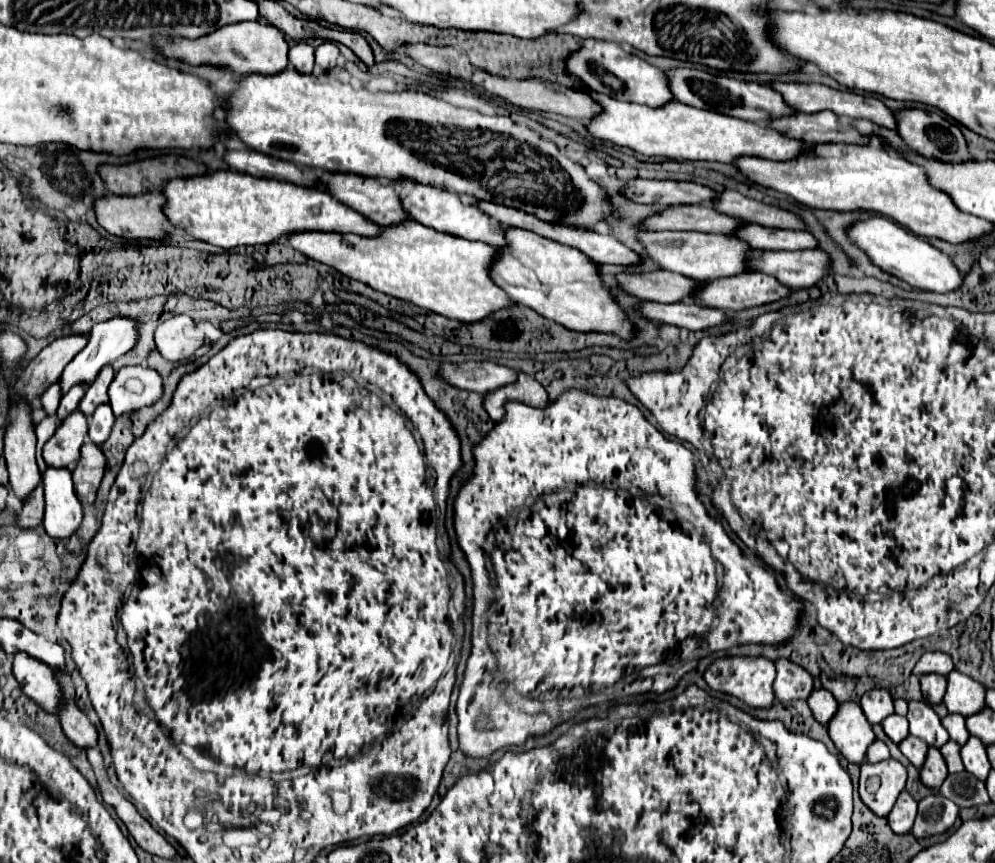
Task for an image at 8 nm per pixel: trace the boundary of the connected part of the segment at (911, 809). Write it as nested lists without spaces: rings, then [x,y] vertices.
[[[904,790],[894,808],[890,810],[888,814],[888,822],[890,822],[890,828],[896,832],[896,834],[906,834],[912,830],[912,824],[914,824],[914,818],[916,818],[916,808],[918,808],[918,802]]]

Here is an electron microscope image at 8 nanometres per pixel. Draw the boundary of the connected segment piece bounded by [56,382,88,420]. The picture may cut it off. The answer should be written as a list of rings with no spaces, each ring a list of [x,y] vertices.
[[[78,382],[78,384],[74,384],[64,396],[62,396],[62,400],[60,400],[60,406],[58,406],[58,418],[62,420],[64,416],[68,416],[72,410],[76,410],[78,408],[78,404],[80,404],[80,400],[82,400],[82,396],[84,396],[84,392],[86,392],[86,384],[84,382]]]

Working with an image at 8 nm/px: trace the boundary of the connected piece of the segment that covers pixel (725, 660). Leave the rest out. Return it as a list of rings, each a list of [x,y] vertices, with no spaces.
[[[722,656],[716,658],[704,672],[704,680],[712,690],[734,694],[748,706],[770,706],[774,702],[772,694],[774,676],[776,676],[774,662],[764,656]]]

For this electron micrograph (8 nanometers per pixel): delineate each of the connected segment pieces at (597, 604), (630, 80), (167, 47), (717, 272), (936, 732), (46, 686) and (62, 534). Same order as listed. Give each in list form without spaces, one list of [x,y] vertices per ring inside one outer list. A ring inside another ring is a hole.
[[[568,390],[568,392],[564,392],[564,394],[562,394],[562,396],[560,396],[560,398],[558,398],[558,400],[556,400],[556,402],[550,402],[550,404],[548,404],[548,408],[544,408],[544,410],[540,410],[540,408],[532,408],[532,406],[526,406],[526,404],[518,404],[518,402],[510,402],[510,404],[508,404],[508,406],[506,406],[506,416],[504,416],[504,420],[502,420],[502,422],[498,422],[498,424],[496,424],[496,426],[494,426],[494,430],[492,430],[492,434],[488,434],[488,438],[484,438],[484,442],[480,442],[480,446],[476,446],[476,450],[474,450],[474,456],[476,456],[476,472],[474,472],[474,478],[472,478],[472,480],[470,480],[470,482],[468,482],[468,484],[464,484],[464,486],[462,486],[462,490],[460,490],[460,494],[458,494],[458,498],[456,498],[456,502],[454,502],[454,512],[456,512],[456,516],[454,516],[454,526],[456,526],[456,534],[458,534],[458,544],[460,544],[460,548],[462,548],[462,550],[464,550],[464,554],[466,554],[466,558],[468,558],[468,564],[470,564],[470,568],[472,568],[472,578],[474,578],[474,618],[472,618],[472,633],[471,633],[471,643],[472,643],[472,649],[471,649],[471,654],[470,654],[470,656],[469,656],[469,658],[468,658],[468,668],[466,668],[466,676],[464,676],[464,682],[462,682],[462,688],[460,688],[460,698],[458,698],[458,704],[456,704],[456,712],[458,712],[458,720],[460,720],[460,724],[458,724],[458,738],[460,738],[460,748],[462,748],[462,750],[464,750],[464,752],[466,752],[466,754],[468,754],[468,756],[476,756],[476,758],[482,758],[482,756],[490,756],[490,754],[492,754],[492,752],[495,752],[495,751],[496,751],[496,750],[498,750],[498,749],[505,749],[505,748],[510,748],[510,747],[513,747],[513,746],[519,746],[519,745],[522,745],[522,744],[524,744],[524,743],[525,743],[525,741],[526,741],[526,740],[527,740],[527,739],[528,739],[528,737],[530,737],[530,736],[541,736],[541,735],[543,735],[543,734],[546,734],[546,733],[548,733],[548,732],[549,732],[549,731],[550,731],[550,730],[551,730],[551,729],[552,729],[552,728],[551,728],[551,727],[552,727],[552,718],[551,718],[551,716],[550,716],[550,715],[549,715],[549,714],[547,714],[547,713],[540,713],[540,714],[537,714],[537,715],[533,715],[533,716],[530,716],[530,715],[529,715],[529,714],[524,714],[524,711],[522,711],[522,710],[519,710],[519,709],[518,709],[518,710],[517,710],[517,709],[516,709],[516,710],[515,710],[515,709],[511,709],[511,706],[510,706],[510,704],[509,704],[509,703],[508,703],[508,702],[507,702],[507,700],[506,700],[506,699],[505,699],[505,698],[504,698],[504,691],[506,691],[506,689],[507,689],[507,685],[506,685],[506,684],[501,684],[501,683],[491,683],[491,673],[490,673],[490,672],[488,672],[488,671],[486,671],[486,670],[485,670],[485,671],[483,671],[483,670],[482,670],[482,669],[481,669],[481,670],[480,670],[480,654],[482,654],[482,649],[489,649],[489,645],[488,645],[488,632],[490,632],[490,646],[492,646],[492,650],[494,650],[494,652],[496,652],[496,656],[498,656],[498,666],[500,666],[500,678],[504,678],[504,682],[510,682],[510,684],[512,684],[512,686],[514,686],[514,688],[516,688],[516,690],[520,690],[520,692],[522,692],[522,694],[532,694],[532,696],[538,696],[538,698],[540,698],[540,700],[544,700],[544,698],[548,698],[548,696],[550,696],[550,698],[552,698],[552,694],[558,694],[558,692],[560,692],[560,690],[562,690],[562,688],[574,688],[574,686],[582,686],[582,688],[588,688],[588,686],[592,686],[592,684],[614,684],[614,682],[620,682],[620,680],[622,680],[622,678],[624,678],[624,676],[628,676],[628,674],[630,674],[630,676],[636,676],[636,678],[634,678],[634,680],[630,680],[630,682],[626,682],[626,685],[625,685],[625,686],[624,686],[624,687],[623,687],[623,688],[621,688],[621,689],[620,689],[620,688],[618,688],[618,687],[617,687],[617,685],[615,685],[615,686],[612,686],[612,687],[608,687],[608,686],[604,686],[604,687],[602,687],[602,688],[601,688],[601,689],[600,689],[600,690],[599,690],[599,691],[597,691],[597,692],[594,692],[594,691],[591,691],[591,692],[590,692],[590,693],[589,693],[589,694],[588,694],[588,695],[587,695],[587,696],[586,696],[586,695],[584,695],[584,696],[583,696],[583,697],[581,697],[581,698],[580,698],[580,699],[579,699],[579,701],[580,701],[580,708],[587,708],[587,707],[590,707],[590,706],[597,706],[597,705],[599,705],[599,704],[601,704],[601,703],[602,703],[602,695],[615,695],[615,696],[617,696],[617,697],[616,697],[616,698],[618,698],[618,697],[620,697],[620,695],[621,695],[621,696],[623,696],[623,697],[625,697],[625,696],[632,696],[632,695],[641,695],[641,694],[644,694],[644,693],[648,693],[648,690],[654,690],[654,692],[664,692],[664,690],[666,690],[666,688],[674,688],[674,686],[676,686],[676,684],[678,684],[678,680],[680,680],[680,678],[682,678],[682,676],[684,676],[684,674],[686,674],[686,672],[690,672],[690,671],[692,671],[692,670],[693,670],[693,669],[694,669],[694,668],[695,668],[695,667],[696,667],[696,666],[697,666],[697,663],[698,663],[698,661],[699,661],[699,660],[700,660],[700,659],[701,659],[701,658],[703,658],[703,657],[706,657],[706,656],[708,656],[708,655],[710,655],[710,654],[711,654],[711,653],[713,653],[713,652],[719,652],[719,651],[727,651],[727,650],[729,650],[729,649],[730,649],[730,648],[731,648],[731,647],[734,647],[734,644],[748,644],[748,642],[752,642],[752,644],[782,644],[782,642],[784,642],[784,640],[788,640],[788,638],[790,638],[790,636],[794,636],[794,630],[796,630],[796,624],[798,624],[798,614],[800,614],[800,608],[802,608],[802,606],[800,606],[800,602],[794,602],[794,600],[792,600],[792,598],[790,598],[790,596],[788,596],[788,594],[784,594],[784,592],[782,592],[782,590],[780,590],[780,588],[778,588],[778,584],[776,584],[776,576],[774,576],[774,572],[770,572],[770,570],[766,570],[766,568],[762,568],[762,566],[754,566],[754,564],[752,564],[752,562],[750,562],[750,560],[748,560],[748,558],[746,558],[746,556],[744,556],[744,554],[742,554],[742,552],[740,552],[740,548],[738,548],[738,546],[736,546],[736,544],[734,544],[734,542],[732,542],[732,540],[730,540],[730,538],[728,538],[728,536],[726,536],[726,532],[724,532],[724,528],[722,528],[722,526],[720,526],[720,524],[718,524],[718,522],[716,522],[716,520],[714,520],[714,518],[710,518],[710,516],[708,516],[708,514],[706,514],[706,510],[704,510],[704,506],[702,506],[702,502],[700,502],[700,500],[698,500],[698,496],[696,496],[696,492],[694,492],[694,462],[692,462],[692,452],[690,452],[690,450],[688,450],[688,448],[686,448],[686,446],[684,446],[684,444],[680,444],[680,442],[672,442],[672,440],[668,440],[668,438],[666,438],[666,436],[664,436],[664,434],[662,434],[662,432],[658,432],[658,430],[656,430],[656,428],[654,428],[654,426],[652,426],[652,424],[650,424],[650,422],[648,422],[648,420],[646,420],[646,418],[644,418],[644,414],[642,414],[642,412],[640,412],[640,410],[638,410],[638,408],[636,408],[636,406],[632,406],[632,404],[628,404],[628,402],[624,402],[624,400],[618,400],[618,398],[598,398],[598,396],[592,396],[592,394],[586,394],[586,392],[582,392],[582,390]],[[550,480],[558,480],[558,482],[556,482],[556,484],[554,484],[554,486],[556,486],[556,490],[554,490],[554,492],[552,492],[552,484],[550,484]],[[642,496],[656,496],[656,504],[652,504],[652,502],[650,502],[650,500],[648,500],[648,498],[642,498]],[[526,500],[534,500],[534,504],[532,504],[532,506],[530,506],[530,508],[526,508],[526,506],[524,506],[524,504],[526,504]],[[662,502],[672,502],[672,504],[680,504],[680,506],[684,506],[684,508],[688,508],[688,510],[690,510],[690,512],[692,512],[692,522],[690,522],[690,524],[686,524],[686,522],[682,522],[682,520],[676,520],[676,518],[674,518],[674,514],[672,514],[672,512],[670,512],[670,510],[666,510],[666,508],[664,508],[664,506],[662,506]],[[500,524],[506,524],[506,530],[508,530],[508,534],[510,534],[510,538],[512,538],[512,548],[510,548],[510,550],[508,550],[508,552],[506,552],[506,554],[502,554],[502,552],[492,552],[492,562],[494,562],[494,568],[492,568],[492,574],[496,574],[496,582],[498,582],[498,588],[496,588],[496,598],[492,598],[492,578],[490,578],[490,570],[488,570],[488,560],[486,560],[486,550],[484,550],[484,548],[482,548],[482,546],[484,546],[484,542],[486,542],[486,538],[488,538],[488,534],[490,534],[490,532],[492,532],[492,530],[494,530],[494,528],[498,528],[498,526],[500,526]],[[496,600],[498,600],[498,614],[494,614],[494,612],[496,612],[496,610],[492,610],[492,606],[494,606],[494,604],[496,604]],[[714,616],[716,616],[716,618],[718,618],[718,620],[719,620],[719,622],[716,622],[716,624],[718,624],[718,625],[717,625],[717,626],[716,626],[716,628],[711,628],[711,629],[710,629],[710,631],[709,631],[709,632],[708,632],[708,628],[710,628],[710,626],[712,626],[712,624],[710,624],[710,622],[712,622],[712,618],[714,618]],[[660,662],[666,662],[666,666],[662,666],[662,668],[660,668],[660,670],[656,670],[656,672],[658,672],[658,680],[660,680],[660,686],[650,686],[650,678],[638,678],[638,674],[640,674],[640,672],[646,672],[646,670],[644,670],[644,666],[652,666],[652,664],[660,664]]]
[[[596,42],[592,48],[580,46],[580,50],[566,56],[564,66],[570,76],[578,78],[590,90],[608,94],[616,100],[638,102],[638,104],[646,104],[646,106],[662,106],[664,102],[674,100],[668,90],[664,72],[660,68],[654,68],[652,64],[626,52],[622,46],[618,46],[614,42]]]
[[[236,22],[228,24],[224,28],[214,30],[212,34],[196,40],[188,38],[152,38],[152,44],[166,56],[184,60],[192,66],[198,64],[216,64],[226,66],[236,76],[244,76],[250,72],[258,74],[274,74],[288,66],[288,42],[284,34],[272,26],[272,24],[260,24],[260,22]]]
[[[640,232],[640,246],[646,250],[648,258],[656,262],[662,270],[678,272],[694,280],[712,280],[720,276],[732,276],[746,272],[744,258],[748,254],[748,244],[738,238],[724,234],[706,234],[706,232]]]
[[[912,700],[908,702],[908,722],[910,722],[910,734],[918,736],[920,740],[928,742],[930,746],[944,746],[950,736],[940,724],[938,714],[932,710],[932,706],[924,700]]]
[[[18,652],[14,656],[14,676],[26,696],[30,696],[42,710],[56,714],[60,688],[48,664],[30,658],[26,652]]]
[[[48,466],[42,472],[42,486],[46,504],[42,526],[54,538],[68,538],[82,518],[82,504],[74,492],[70,470]]]

